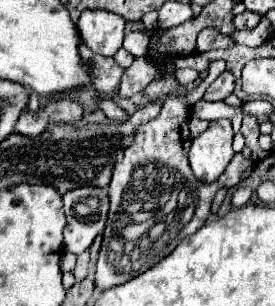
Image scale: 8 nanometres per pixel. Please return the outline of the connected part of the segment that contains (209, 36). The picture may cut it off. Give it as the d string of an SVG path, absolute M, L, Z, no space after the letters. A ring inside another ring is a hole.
M205 28L199 32L199 38L197 38L197 50L199 52L231 48L231 46L235 46L233 36L227 36L223 32L219 32L217 28Z

